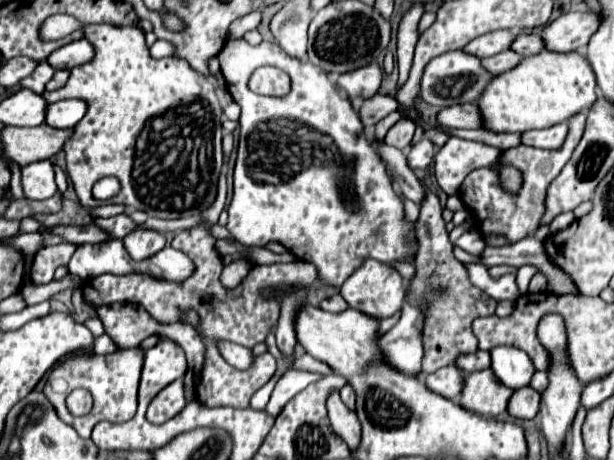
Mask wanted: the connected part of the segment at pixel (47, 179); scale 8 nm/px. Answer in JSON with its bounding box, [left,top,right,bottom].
[21,161,57,199]

